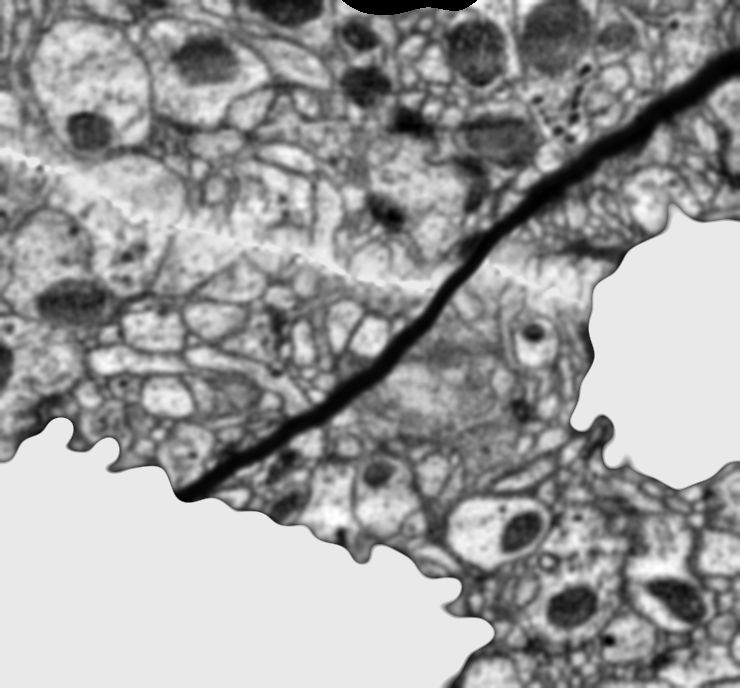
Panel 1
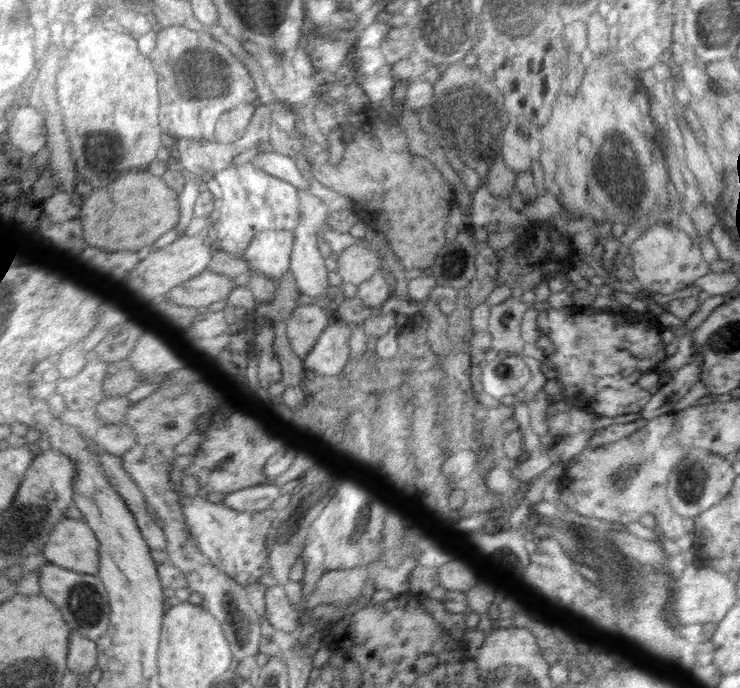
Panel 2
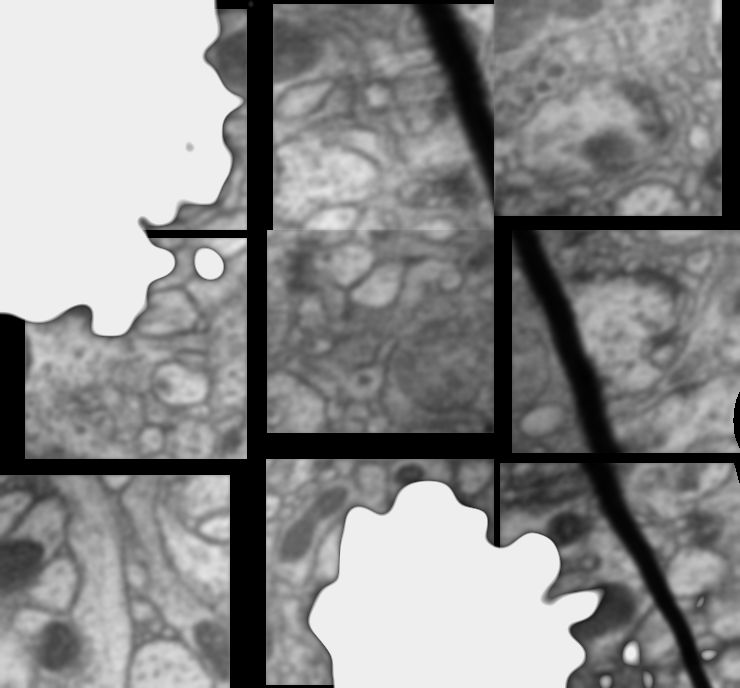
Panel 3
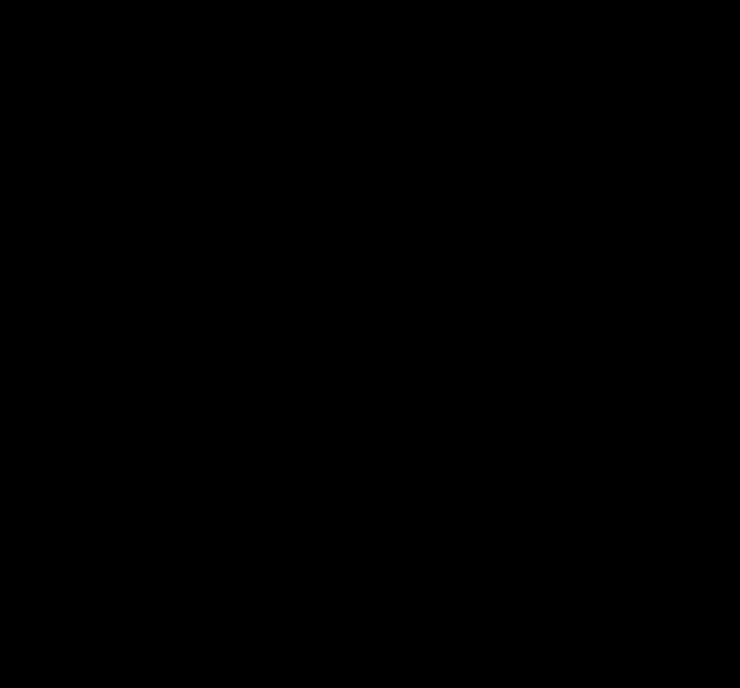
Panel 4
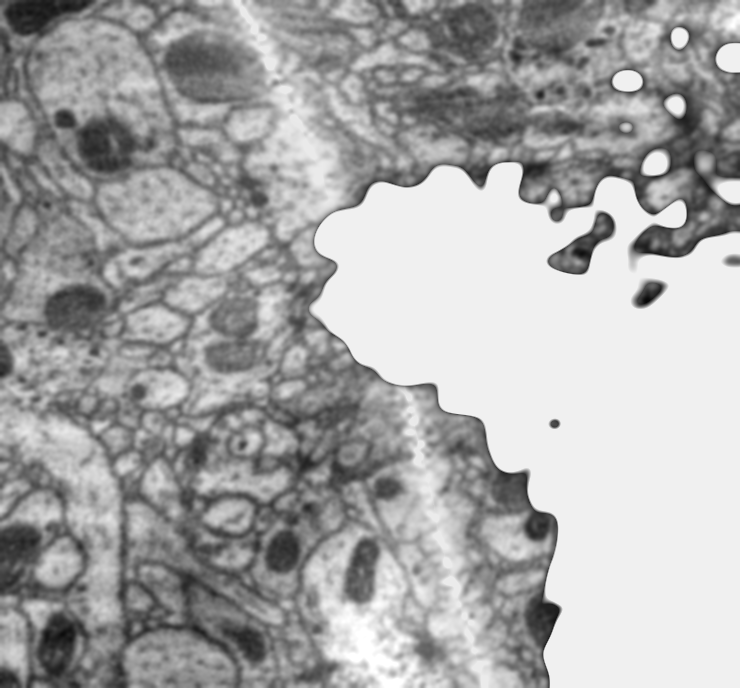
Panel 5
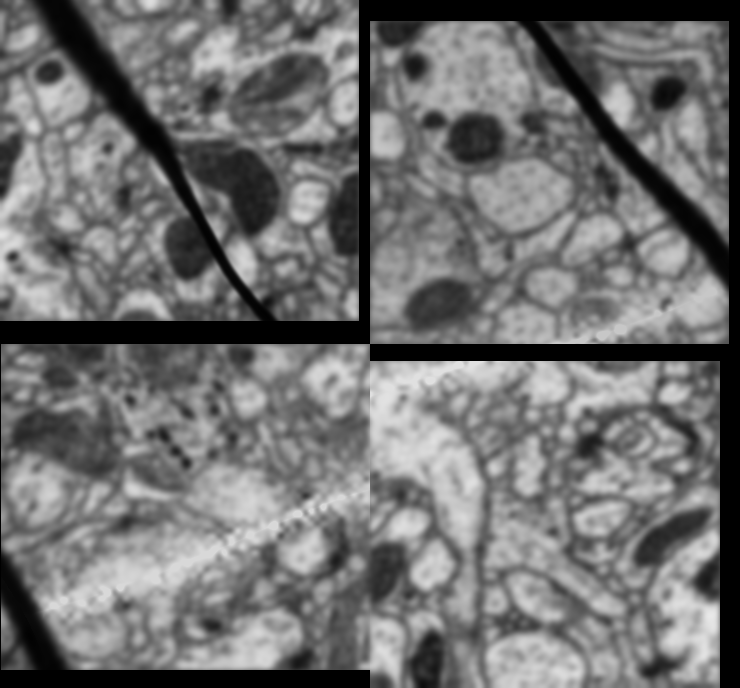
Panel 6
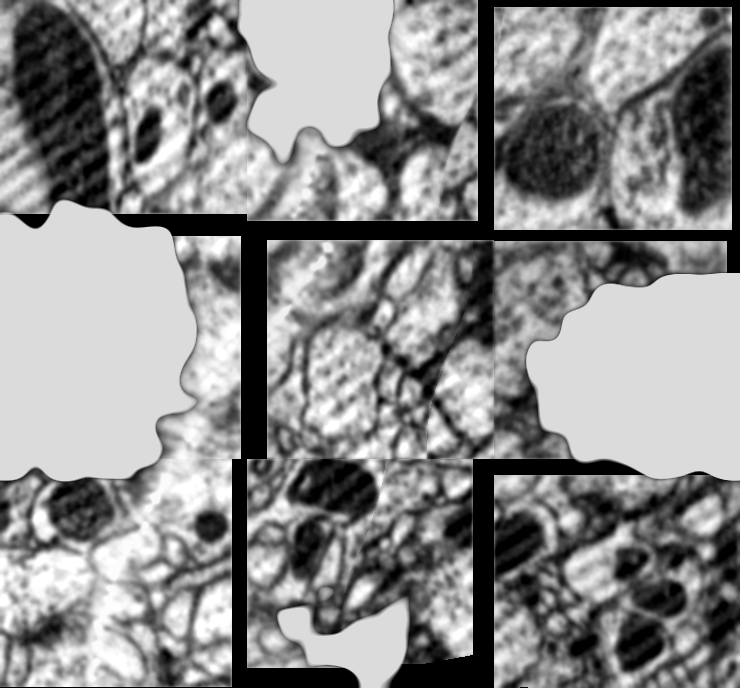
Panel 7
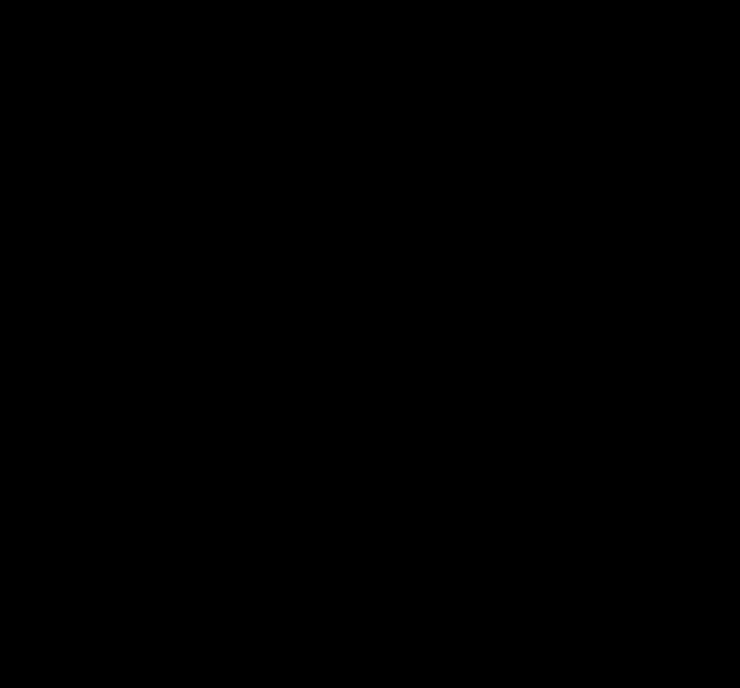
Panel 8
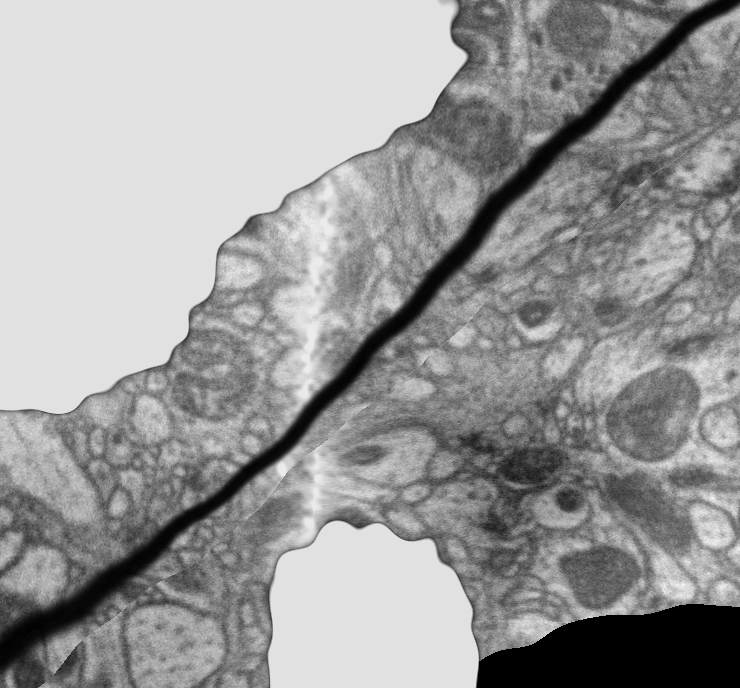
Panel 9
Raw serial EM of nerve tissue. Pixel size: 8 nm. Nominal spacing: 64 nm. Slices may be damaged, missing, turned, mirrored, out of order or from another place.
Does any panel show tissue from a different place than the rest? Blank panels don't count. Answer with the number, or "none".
7

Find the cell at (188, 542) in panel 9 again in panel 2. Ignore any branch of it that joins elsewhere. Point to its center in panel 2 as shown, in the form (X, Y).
(257, 500)

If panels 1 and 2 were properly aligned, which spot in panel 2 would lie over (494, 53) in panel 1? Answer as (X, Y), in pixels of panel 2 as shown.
(462, 22)

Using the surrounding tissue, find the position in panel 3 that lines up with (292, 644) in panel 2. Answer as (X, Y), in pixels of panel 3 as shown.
(313, 656)

